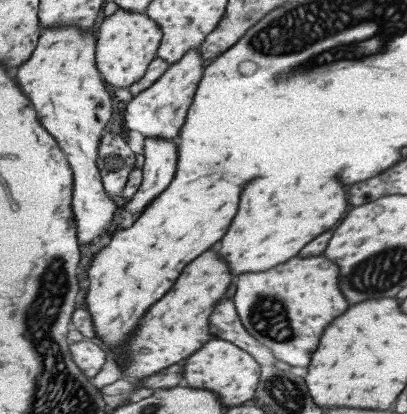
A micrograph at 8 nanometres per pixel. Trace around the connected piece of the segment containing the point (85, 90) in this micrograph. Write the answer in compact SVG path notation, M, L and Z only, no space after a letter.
M63 26L53 28L40 28L39 38L35 44L35 50L27 62L23 62L17 68L17 82L21 92L29 98L35 118L58 143L63 152L69 168L72 171L72 196L71 210L75 221L77 244L87 246L98 240L101 234L105 234L111 228L115 208L118 208L119 200L108 198L108 194L102 187L100 174L96 165L97 147L102 137L106 122L111 116L111 99L109 92L105 90L105 84L94 63L94 42L95 34L89 30L79 30L75 26Z

